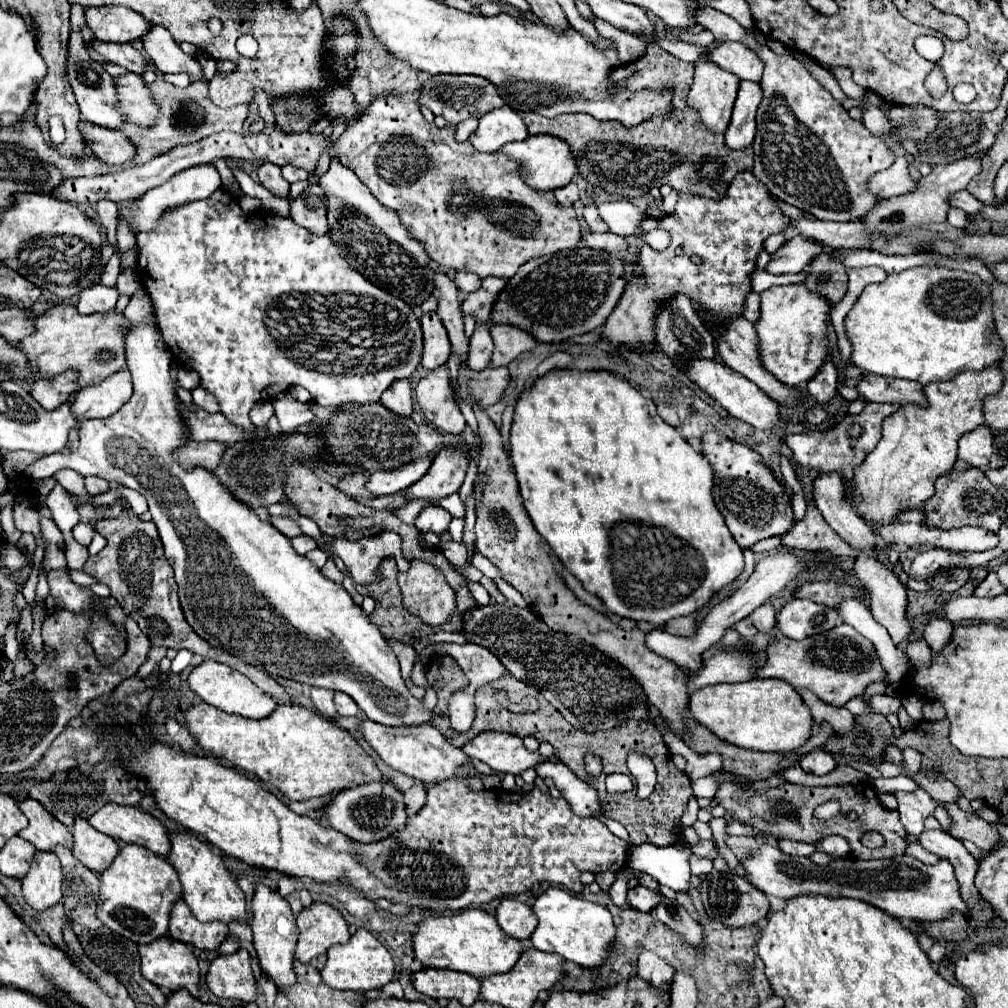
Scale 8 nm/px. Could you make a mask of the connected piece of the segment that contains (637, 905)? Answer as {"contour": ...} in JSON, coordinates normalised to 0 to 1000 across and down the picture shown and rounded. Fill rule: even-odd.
{"contour":[[[633,878],[631,882],[623,884],[623,896],[625,896],[627,902],[633,902],[633,904],[641,906],[641,904],[647,904],[655,896],[655,890],[653,890],[653,886]]]}

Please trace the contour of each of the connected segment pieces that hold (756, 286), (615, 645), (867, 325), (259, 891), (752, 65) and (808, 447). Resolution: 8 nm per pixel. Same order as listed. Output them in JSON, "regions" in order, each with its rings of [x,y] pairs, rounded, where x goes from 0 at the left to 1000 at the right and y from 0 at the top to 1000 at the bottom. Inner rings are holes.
{"regions":[[[[748,267],[748,271],[746,271],[746,289],[756,291],[758,287],[762,287],[762,285],[766,285],[766,283],[796,281],[796,279],[798,279],[798,277],[796,277],[798,271],[800,271],[800,267],[794,269],[794,271],[790,271],[790,273],[776,273],[776,275],[770,275],[770,273],[760,271],[758,267]]],[[[470,404],[472,416],[474,416],[474,428],[478,436],[478,451],[476,451],[476,469],[482,469],[486,473],[484,481],[480,483],[478,499],[472,503],[472,547],[476,547],[482,555],[486,555],[496,566],[502,578],[506,578],[512,586],[518,588],[524,602],[536,610],[542,620],[550,626],[556,626],[560,630],[575,632],[577,636],[583,636],[589,644],[605,652],[607,656],[615,658],[619,664],[623,664],[629,674],[639,684],[643,695],[655,705],[659,715],[671,725],[679,725],[679,717],[675,715],[675,707],[683,701],[683,684],[681,684],[681,668],[669,660],[667,656],[651,650],[639,640],[639,626],[635,622],[629,624],[617,624],[615,620],[607,618],[597,608],[589,606],[587,602],[579,600],[575,594],[571,594],[565,584],[556,574],[554,566],[548,561],[546,549],[534,527],[530,525],[516,489],[514,489],[514,477],[510,469],[506,467],[504,451],[500,447],[500,439],[496,436],[494,426],[490,420],[480,412],[478,406]]],[[[931,263],[905,265],[881,273],[875,281],[861,283],[837,316],[839,334],[845,340],[843,358],[857,370],[885,376],[905,376],[915,382],[923,378],[940,378],[960,366],[976,366],[994,356],[994,338],[982,332],[986,326],[982,287],[964,271],[933,271]]],[[[256,876],[252,880],[248,920],[252,924],[252,939],[254,939],[260,963],[264,963],[272,971],[276,981],[290,977],[294,973],[294,965],[290,961],[290,951],[292,951],[294,934],[296,934],[296,922],[294,922],[294,910],[288,902],[286,892],[282,892],[274,882],[270,882],[262,876]]],[[[726,41],[714,43],[706,51],[702,51],[702,59],[706,63],[710,63],[712,66],[716,66],[716,68],[732,74],[734,78],[754,80],[754,76],[756,76],[758,64],[750,57],[750,53],[746,53],[736,43],[726,43]]],[[[859,400],[857,408],[853,412],[839,412],[833,420],[821,426],[806,426],[802,430],[790,430],[780,434],[780,441],[786,445],[786,457],[790,463],[796,463],[798,467],[810,467],[812,471],[815,469],[833,469],[837,483],[845,487],[845,473],[847,467],[853,459],[857,459],[857,453],[869,443],[873,438],[873,428],[875,428],[875,418],[877,414],[885,412],[891,406],[891,402],[873,402],[873,400]],[[851,420],[855,422],[855,432],[851,436],[839,434],[841,422]]]]}

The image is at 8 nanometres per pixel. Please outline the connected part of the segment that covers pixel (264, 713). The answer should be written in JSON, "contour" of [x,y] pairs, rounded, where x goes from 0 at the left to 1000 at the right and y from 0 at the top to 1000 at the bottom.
{"contour":[[[200,656],[196,662],[192,662],[187,670],[187,680],[202,697],[214,699],[224,707],[234,707],[248,713],[262,713],[274,703],[274,695],[262,686],[258,686],[244,670],[214,656]]]}

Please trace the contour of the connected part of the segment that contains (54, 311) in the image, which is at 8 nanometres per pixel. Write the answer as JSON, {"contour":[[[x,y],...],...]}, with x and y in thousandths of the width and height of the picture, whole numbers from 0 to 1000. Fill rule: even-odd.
{"contour":[[[56,301],[44,311],[34,314],[34,330],[20,338],[22,350],[28,354],[32,370],[38,376],[52,376],[65,368],[77,370],[77,382],[97,382],[107,372],[125,364],[123,356],[123,330],[127,322],[121,313],[111,311],[93,311],[79,313],[71,301]],[[117,322],[123,322],[123,328],[117,328]]]}

